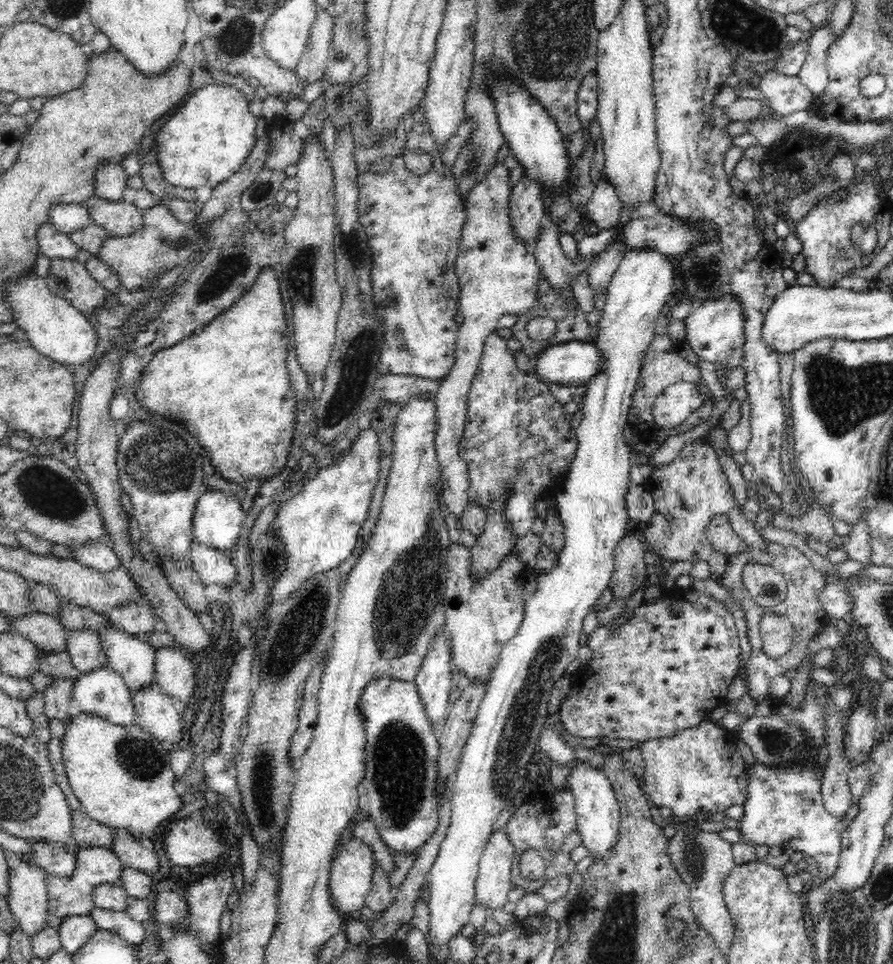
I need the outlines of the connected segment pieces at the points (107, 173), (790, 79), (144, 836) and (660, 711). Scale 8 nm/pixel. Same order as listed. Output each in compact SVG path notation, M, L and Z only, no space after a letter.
M105 162L95 174L95 194L107 201L118 202L126 190L129 176L121 163Z
M771 65L761 76L759 89L770 104L770 111L780 115L808 110L813 101L812 92L798 75L784 76Z
M78 713L76 715L70 715L67 718L68 722L65 724L66 732L64 732L64 744L62 745L62 762L64 763L64 768L66 769L66 774L68 775L68 781L70 787L76 798L81 803L81 810L92 817L95 821L100 822L100 824L108 825L112 829L124 829L126 832L130 833L130 836L148 844L154 836L158 836L162 832L162 828L167 826L170 822L171 816L180 810L182 806L182 796L176 793L174 790L174 781L177 780L177 776L173 774L171 763L170 763L170 753L173 746L168 742L159 742L149 734L146 730L140 728L134 724L134 726L119 726L118 724L113 724L112 722L107 722L106 718L90 716L86 713Z
M675 588L665 590L653 602L644 600L638 608L634 609L636 609L636 616L630 622L626 622L624 626L620 626L616 632L612 632L610 626L603 625L602 628L594 629L594 632L588 636L588 646L594 650L594 660L586 666L586 670L578 670L572 675L570 690L567 691L567 697L562 701L559 712L556 714L557 721L562 723L564 730L574 737L583 739L608 737L610 739L640 741L640 743L660 740L660 738L672 738L678 732L709 721L712 710L727 701L726 692L728 692L728 685L732 684L741 661L741 649L738 644L738 629L734 625L732 613L718 599L706 593Z

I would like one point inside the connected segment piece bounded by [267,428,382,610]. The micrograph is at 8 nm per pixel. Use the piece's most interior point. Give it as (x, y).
(319, 524)

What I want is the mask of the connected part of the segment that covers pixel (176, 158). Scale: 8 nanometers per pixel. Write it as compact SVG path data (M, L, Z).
M202 86L182 108L165 122L155 136L157 161L164 180L175 187L195 189L204 184L213 189L228 180L255 145L257 116L248 111L249 101L233 86Z

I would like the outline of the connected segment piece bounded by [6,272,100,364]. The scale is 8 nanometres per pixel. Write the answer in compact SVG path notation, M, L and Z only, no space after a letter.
M30 272L25 277L18 278L18 282L6 282L6 302L12 309L13 322L26 333L26 340L42 355L64 364L84 364L94 358L96 352L97 331L92 329L90 321L84 312L72 307L67 300L54 295L47 286L48 281L41 278L36 272Z

